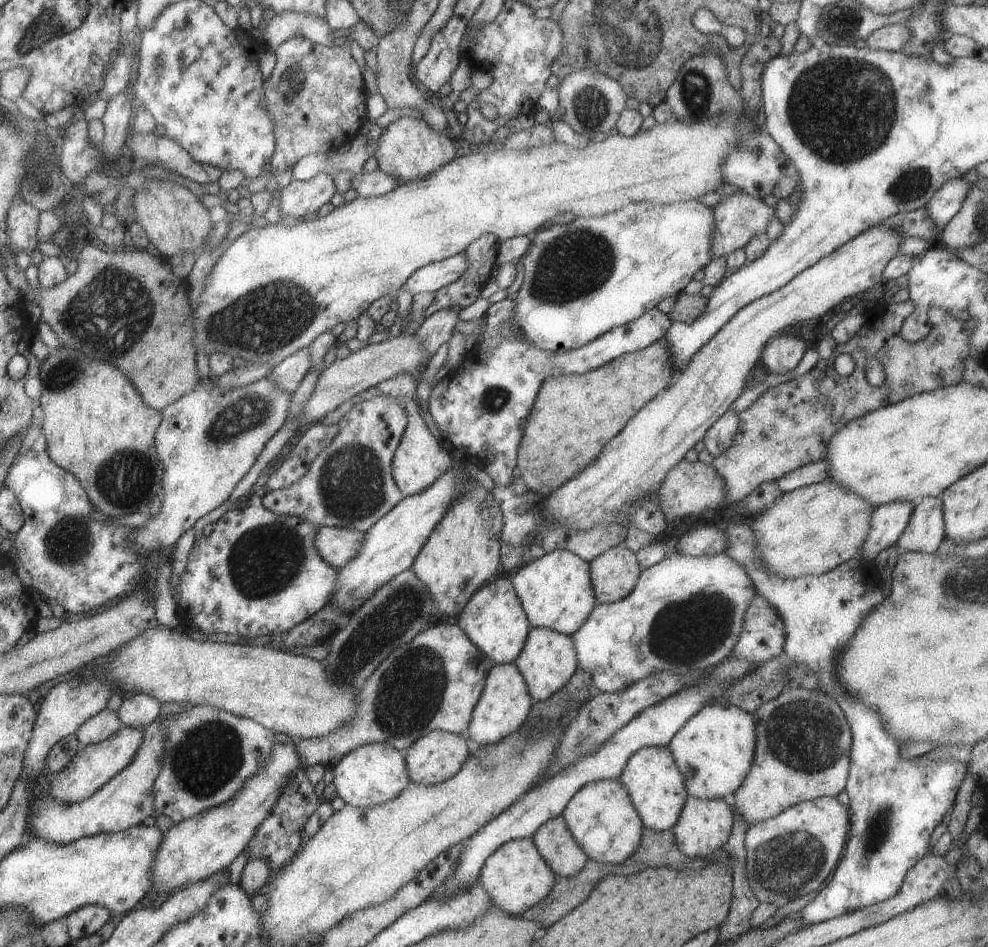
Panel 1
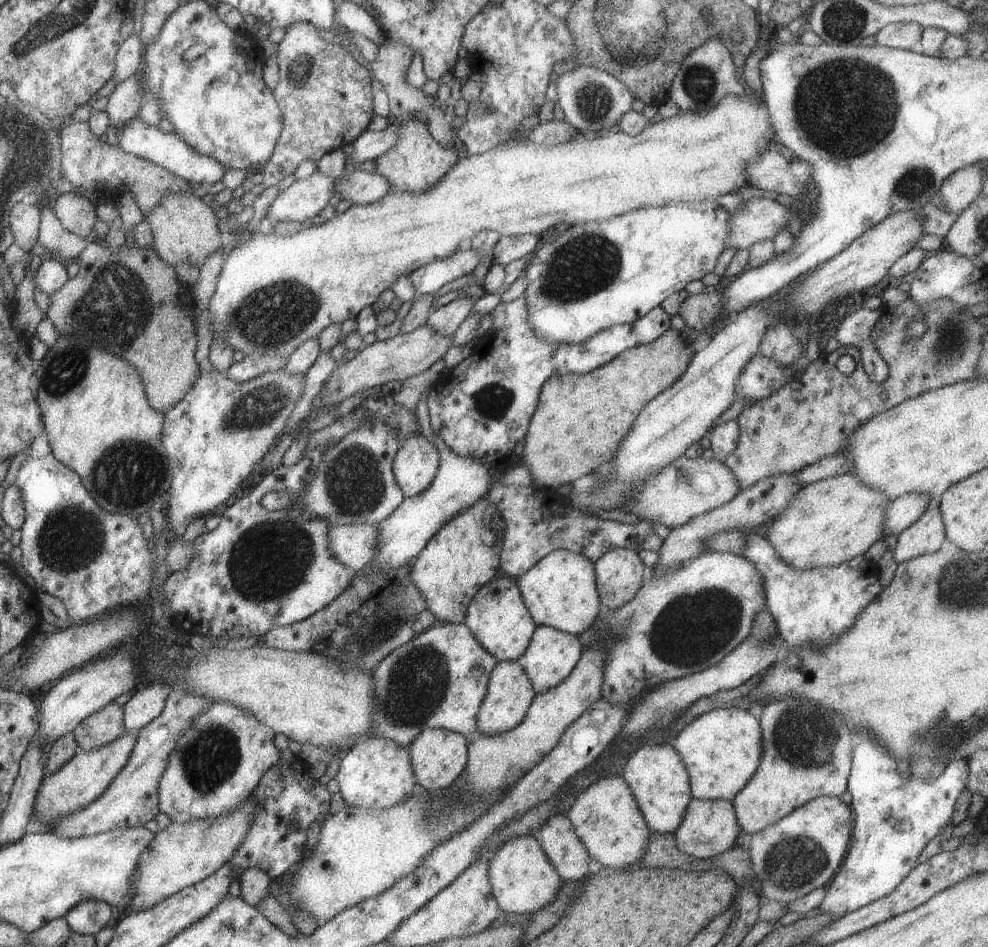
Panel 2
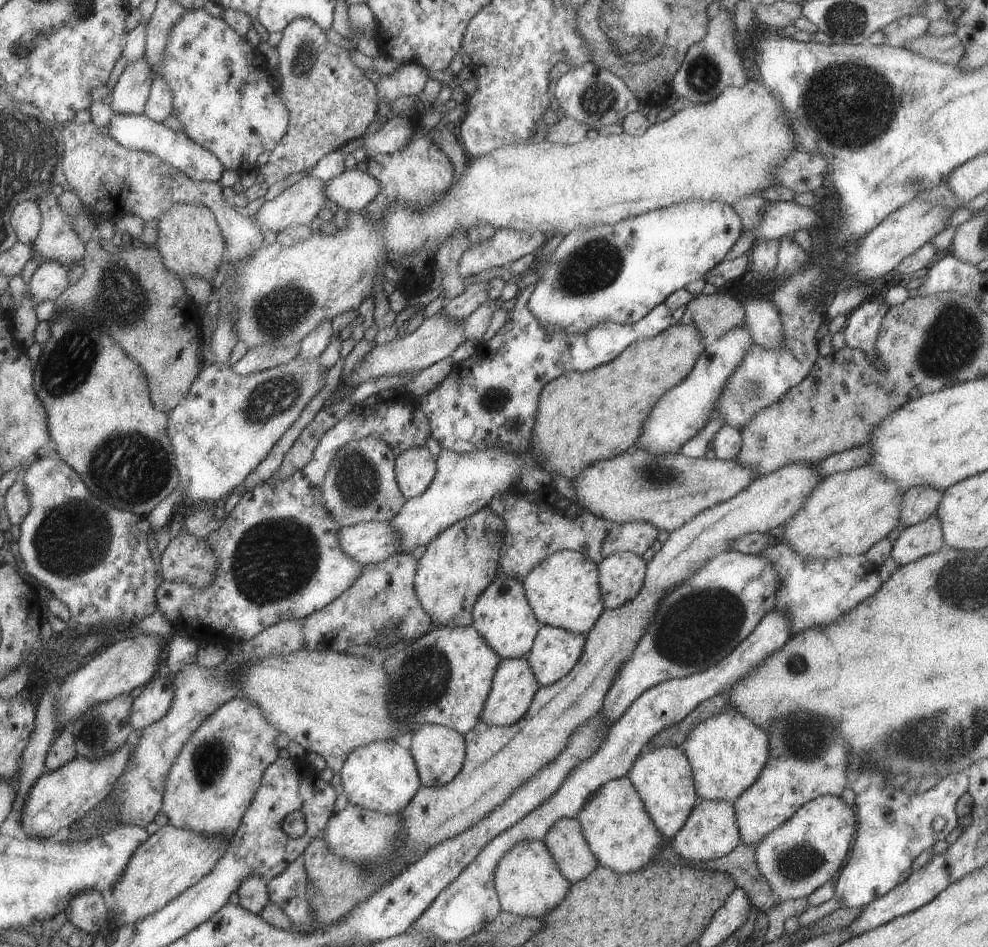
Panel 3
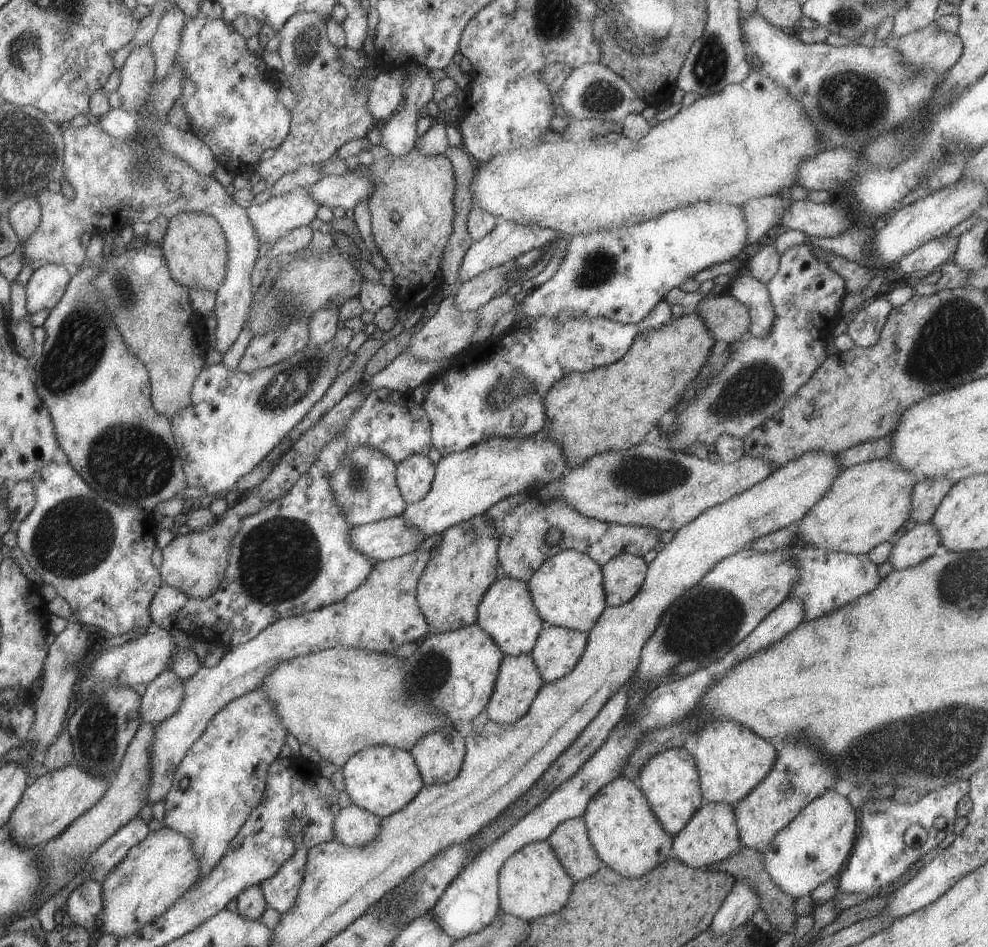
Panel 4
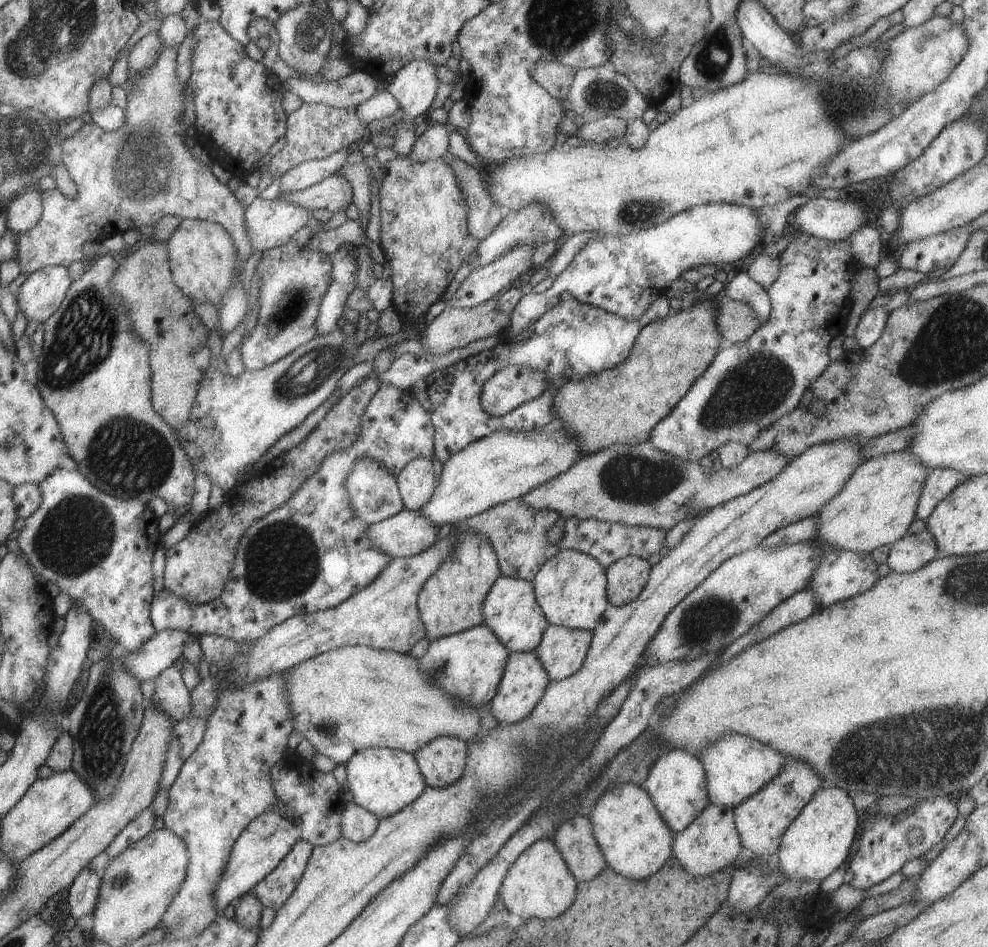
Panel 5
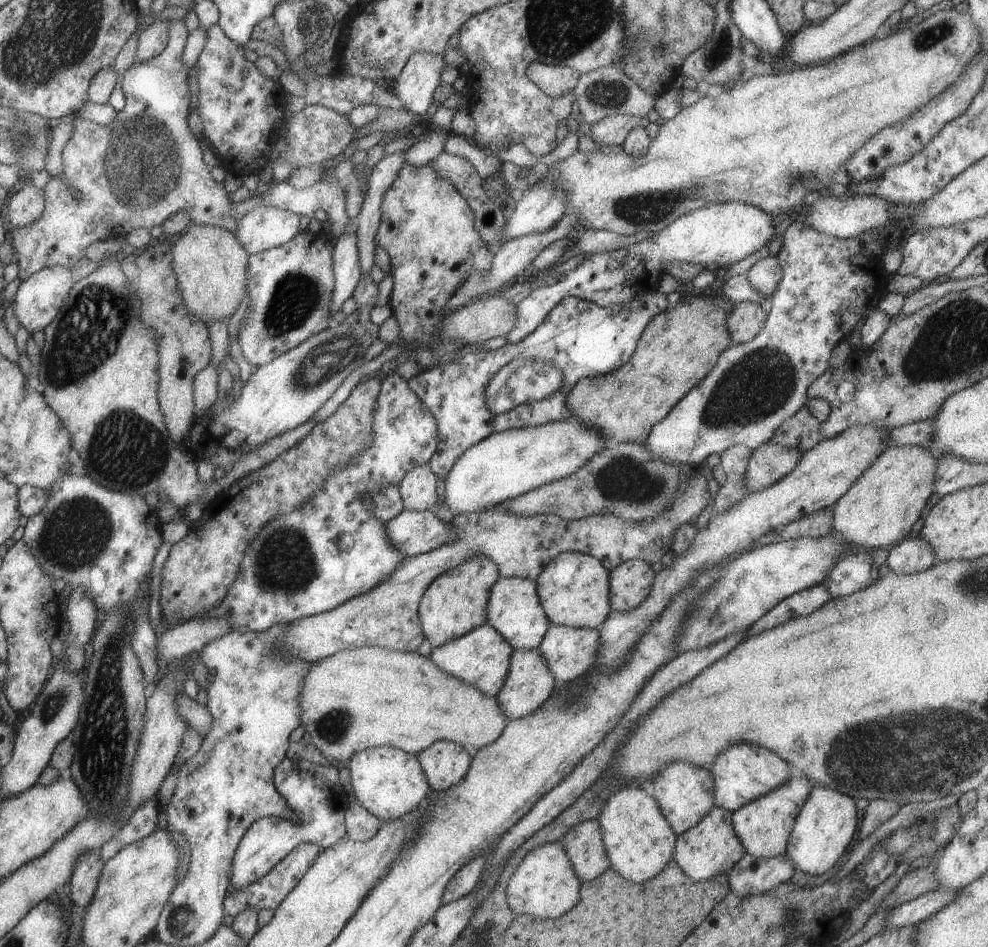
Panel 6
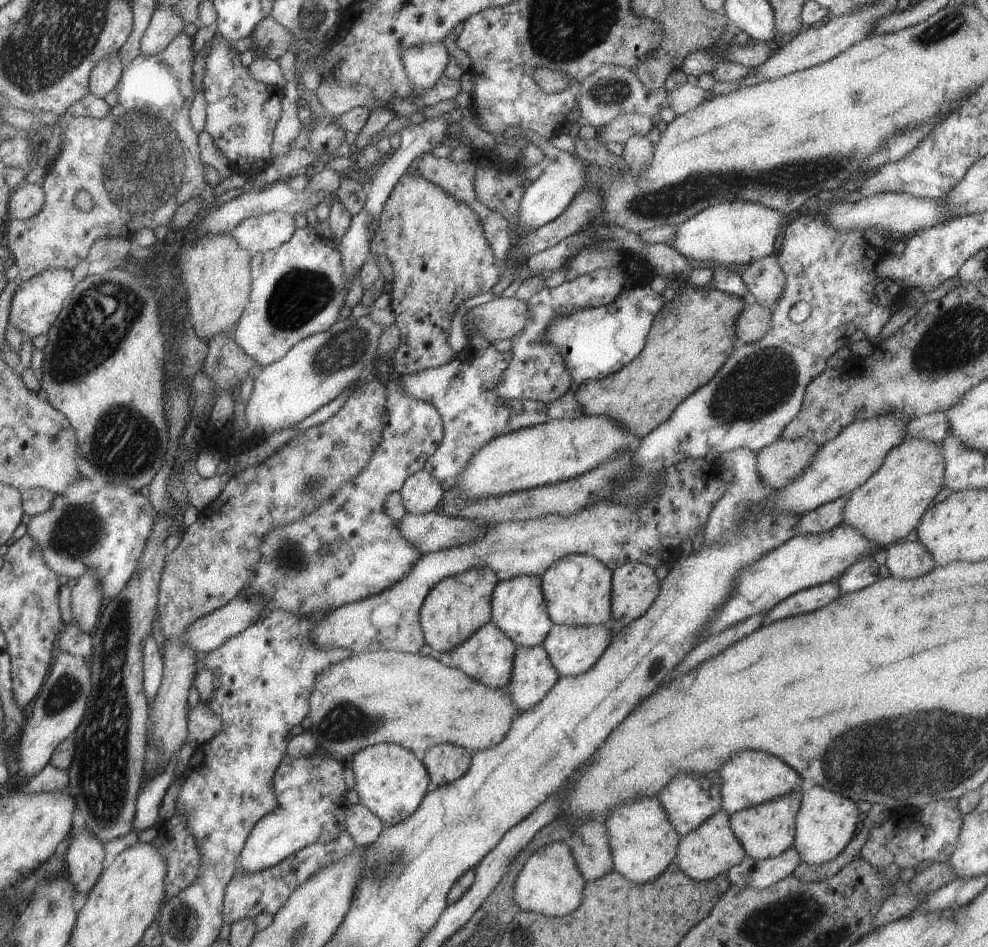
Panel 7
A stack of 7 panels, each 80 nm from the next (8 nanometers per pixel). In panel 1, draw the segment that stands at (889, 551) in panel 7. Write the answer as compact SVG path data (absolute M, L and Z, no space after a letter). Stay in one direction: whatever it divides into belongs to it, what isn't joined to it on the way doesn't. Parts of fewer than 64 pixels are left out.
M940 497L917 500L905 530L896 542L897 555L901 552L935 553L945 537Z

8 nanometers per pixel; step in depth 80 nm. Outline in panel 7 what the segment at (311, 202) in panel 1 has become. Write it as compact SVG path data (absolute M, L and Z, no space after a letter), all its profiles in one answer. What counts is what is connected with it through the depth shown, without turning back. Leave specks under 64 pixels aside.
M273 211L243 219L231 229L230 235L242 249L254 255L287 242L295 229L291 215Z

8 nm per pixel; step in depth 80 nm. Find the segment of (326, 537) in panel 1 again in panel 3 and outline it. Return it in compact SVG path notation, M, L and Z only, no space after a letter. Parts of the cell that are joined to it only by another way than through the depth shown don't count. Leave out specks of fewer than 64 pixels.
M369 521L341 527L338 543L342 553L361 566L383 562L400 552L398 534L389 521Z

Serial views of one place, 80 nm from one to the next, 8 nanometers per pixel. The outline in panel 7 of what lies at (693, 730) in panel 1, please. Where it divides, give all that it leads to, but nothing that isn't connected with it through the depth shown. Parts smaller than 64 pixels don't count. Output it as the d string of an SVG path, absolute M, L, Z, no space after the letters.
M740 752L727 759L717 770L720 776L720 799L722 810L734 813L774 798L795 793L801 788L802 778L782 760L763 752Z

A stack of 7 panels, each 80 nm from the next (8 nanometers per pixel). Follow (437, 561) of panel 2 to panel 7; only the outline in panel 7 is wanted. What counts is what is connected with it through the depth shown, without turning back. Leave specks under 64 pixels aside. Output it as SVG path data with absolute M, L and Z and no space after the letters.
M473 567L472 569L441 579L430 588L420 606L420 627L424 636L424 643L432 648L433 655L444 655L453 648L459 646L468 639L478 628L491 621L491 593L498 578L485 567Z

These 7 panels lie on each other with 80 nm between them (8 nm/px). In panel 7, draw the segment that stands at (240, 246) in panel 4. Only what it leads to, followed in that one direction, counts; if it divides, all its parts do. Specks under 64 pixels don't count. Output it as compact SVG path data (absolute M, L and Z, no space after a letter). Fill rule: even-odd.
M179 33L169 44L157 54L154 55L137 55L129 64L123 68L121 78L117 81L114 90L116 91L117 104L111 107L103 118L89 118L89 117L69 117L67 125L63 131L63 142L59 148L56 158L49 161L45 167L44 181L41 184L44 190L44 203L41 210L37 214L24 219L8 218L3 229L3 242L12 254L13 262L17 265L18 276L17 279L21 281L29 280L31 277L42 273L45 269L69 269L86 258L89 248L95 240L102 238L116 238L130 240L131 234L135 234L140 228L151 228L153 230L157 226L166 225L172 222L173 213L177 207L188 200L188 198L196 198L202 202L202 208L208 205L208 210L212 209L211 202L214 199L217 191L208 185L208 182L203 176L204 162L199 156L198 136L193 131L191 123L189 122L188 110L193 100L193 86L191 85L191 65L193 64L192 38L186 36L184 33ZM78 190L86 190L92 198L92 208L88 212L83 212L73 206L73 194Z

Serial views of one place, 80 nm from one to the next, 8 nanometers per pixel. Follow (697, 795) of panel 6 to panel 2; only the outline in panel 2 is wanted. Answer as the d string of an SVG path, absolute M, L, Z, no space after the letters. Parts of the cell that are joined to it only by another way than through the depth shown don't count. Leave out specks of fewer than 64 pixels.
M645 743L630 757L621 774L652 832L674 834L692 799L688 772L679 753L667 743Z

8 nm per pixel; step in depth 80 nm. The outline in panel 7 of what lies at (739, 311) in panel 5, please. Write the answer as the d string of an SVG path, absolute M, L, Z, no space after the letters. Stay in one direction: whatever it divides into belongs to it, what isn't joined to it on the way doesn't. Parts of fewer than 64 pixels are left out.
M748 292L742 296L743 310L735 321L734 331L740 344L754 343L768 330L771 322L771 310L755 302Z

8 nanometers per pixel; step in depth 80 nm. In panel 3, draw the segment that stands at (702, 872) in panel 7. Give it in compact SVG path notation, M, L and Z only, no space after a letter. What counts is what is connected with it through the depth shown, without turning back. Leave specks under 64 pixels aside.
M702 799L690 810L683 826L670 840L670 845L676 855L687 864L702 864L726 855L740 842L734 804L729 801Z

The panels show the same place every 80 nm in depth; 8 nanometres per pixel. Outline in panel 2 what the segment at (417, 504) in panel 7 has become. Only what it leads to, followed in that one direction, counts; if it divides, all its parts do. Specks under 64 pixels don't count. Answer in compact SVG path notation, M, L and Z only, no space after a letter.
M420 428L415 435L408 436L397 449L392 462L392 473L397 486L404 497L419 494L429 486L438 469L439 453L433 443L427 442L420 433Z

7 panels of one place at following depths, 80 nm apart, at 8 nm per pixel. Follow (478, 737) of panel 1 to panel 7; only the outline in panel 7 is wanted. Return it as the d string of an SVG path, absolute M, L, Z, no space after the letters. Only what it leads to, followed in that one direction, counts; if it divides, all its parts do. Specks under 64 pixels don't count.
M543 645L517 647L511 678L505 690L519 712L523 712L536 705L559 677Z

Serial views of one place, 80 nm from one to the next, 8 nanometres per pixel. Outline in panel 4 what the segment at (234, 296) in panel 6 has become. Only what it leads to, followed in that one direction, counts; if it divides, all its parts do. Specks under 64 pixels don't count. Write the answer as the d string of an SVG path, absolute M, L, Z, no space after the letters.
M179 213L168 219L168 227L159 243L170 277L189 289L215 293L226 275L227 245L219 223L203 213Z

